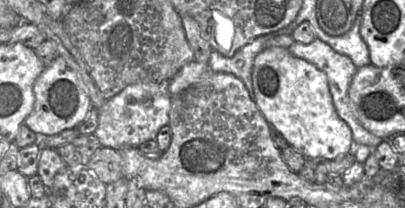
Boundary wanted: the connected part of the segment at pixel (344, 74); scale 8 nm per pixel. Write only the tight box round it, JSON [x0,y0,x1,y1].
[288,38,382,148]

